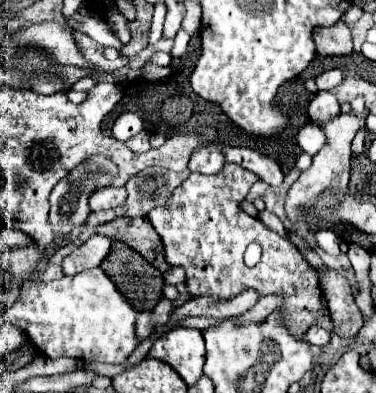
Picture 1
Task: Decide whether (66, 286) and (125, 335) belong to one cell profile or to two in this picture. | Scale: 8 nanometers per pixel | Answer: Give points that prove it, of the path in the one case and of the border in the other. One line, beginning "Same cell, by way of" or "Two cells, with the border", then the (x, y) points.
Same cell, by way of (107, 312)

